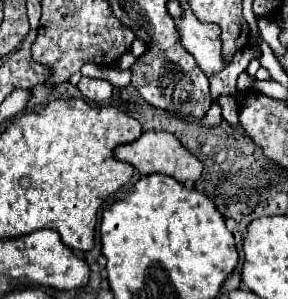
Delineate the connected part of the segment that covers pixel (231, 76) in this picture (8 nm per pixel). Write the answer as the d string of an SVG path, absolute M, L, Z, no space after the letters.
M250 46L238 50L234 54L232 62L224 70L220 70L218 74L212 74L210 76L212 98L218 98L220 94L232 94L232 92L236 92L236 78L246 70L248 62L252 58L258 58L258 56L260 56L260 52L254 50L254 48L250 48Z

